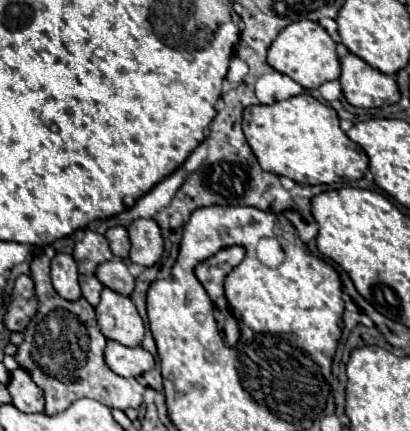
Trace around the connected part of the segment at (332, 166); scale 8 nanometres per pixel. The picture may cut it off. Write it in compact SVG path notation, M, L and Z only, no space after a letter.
M301 93L273 105L249 107L245 111L243 133L265 171L289 177L299 185L353 183L369 169L367 153L339 127L335 109L317 101L309 93Z

